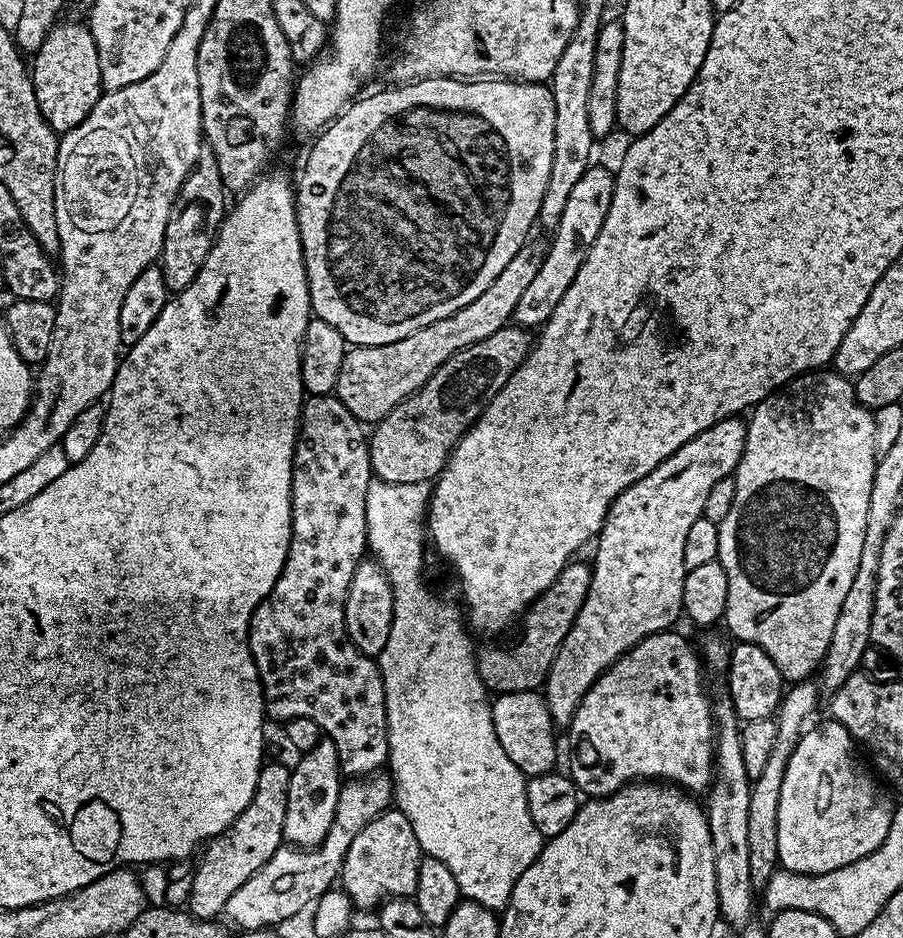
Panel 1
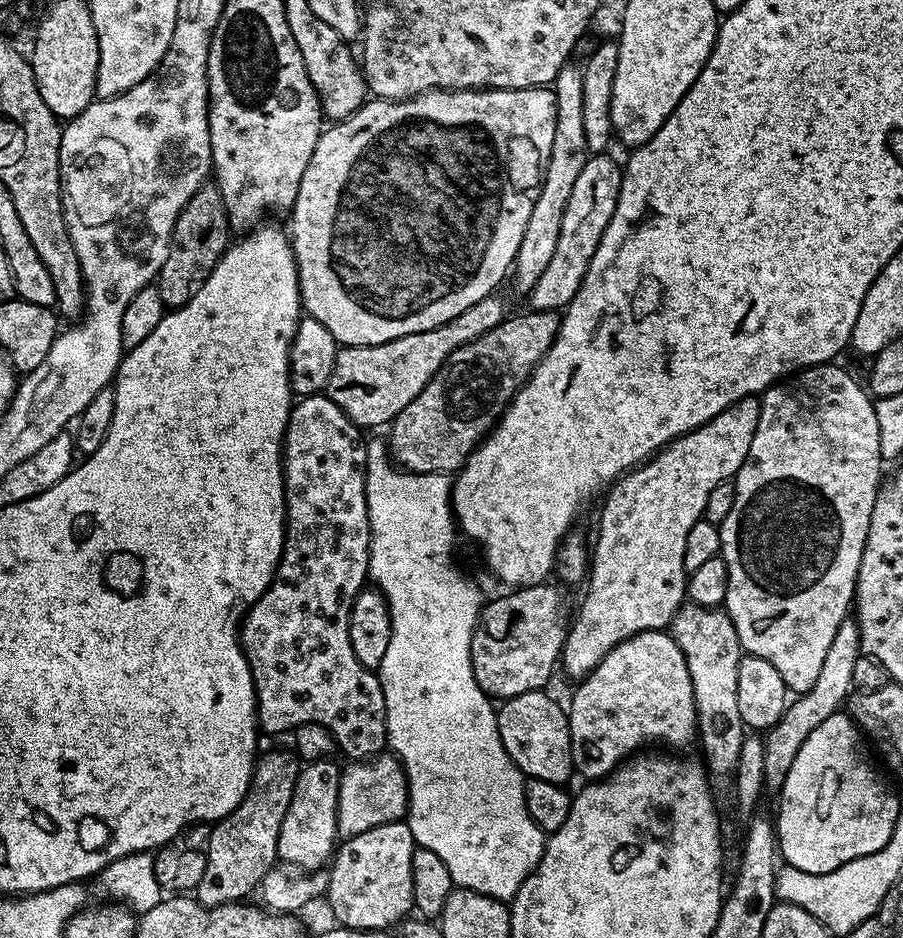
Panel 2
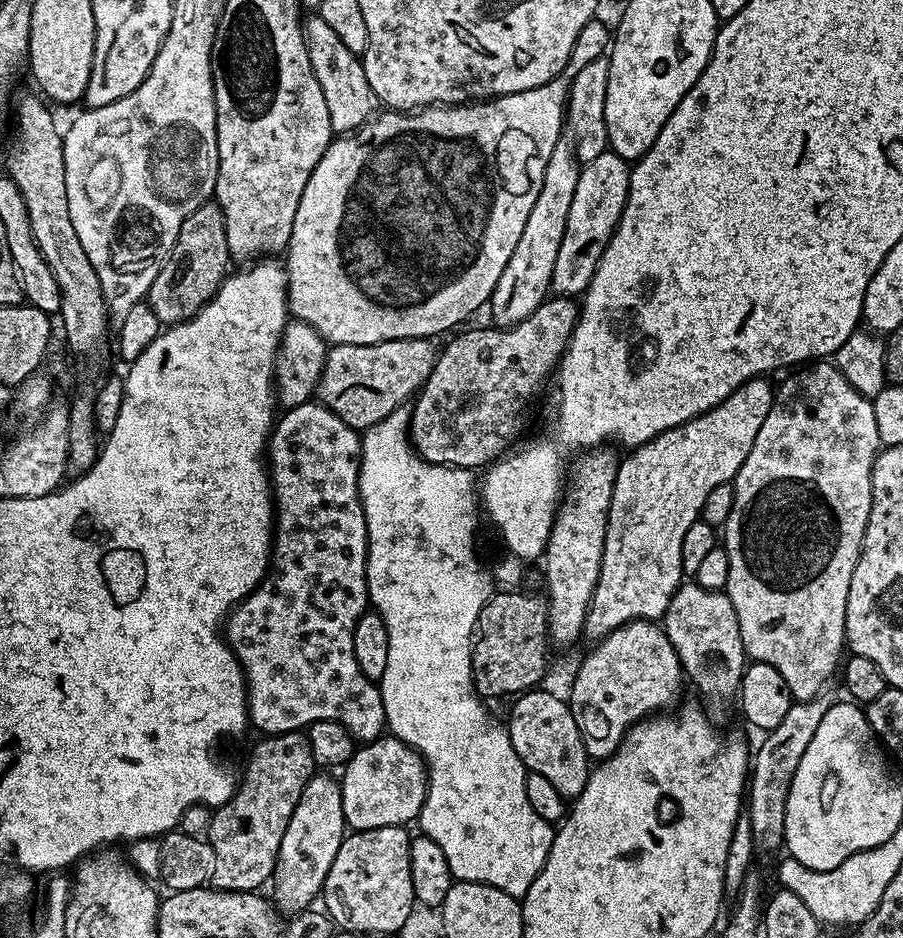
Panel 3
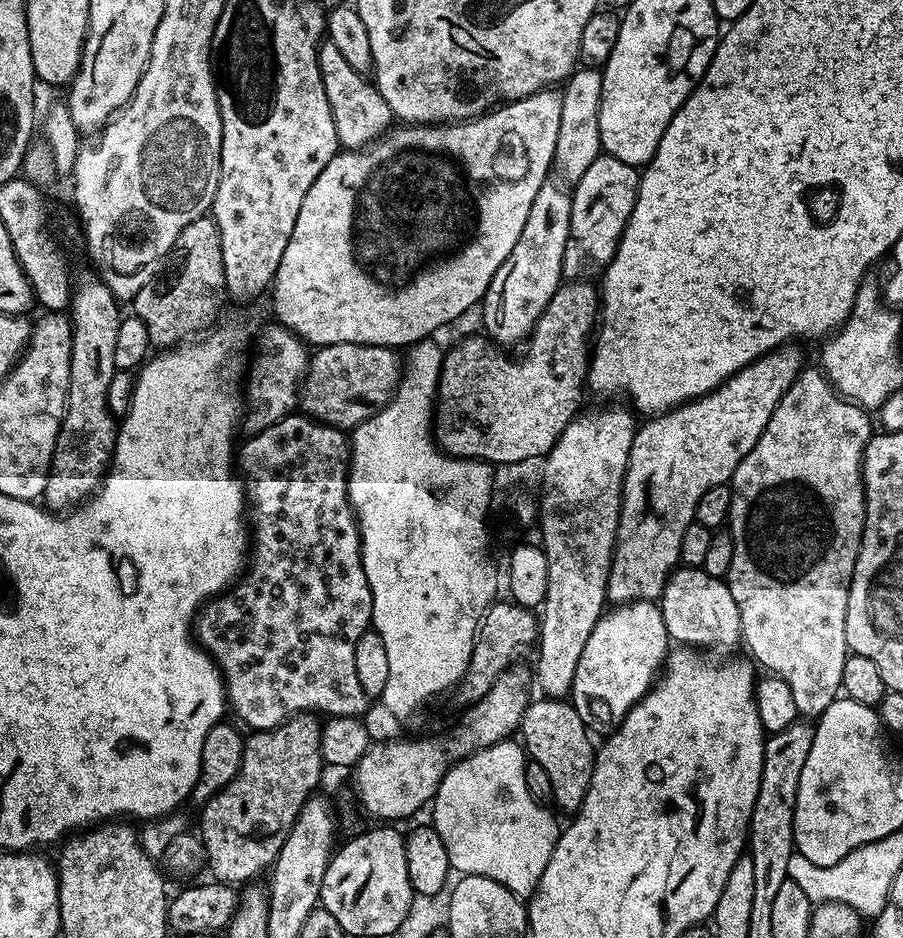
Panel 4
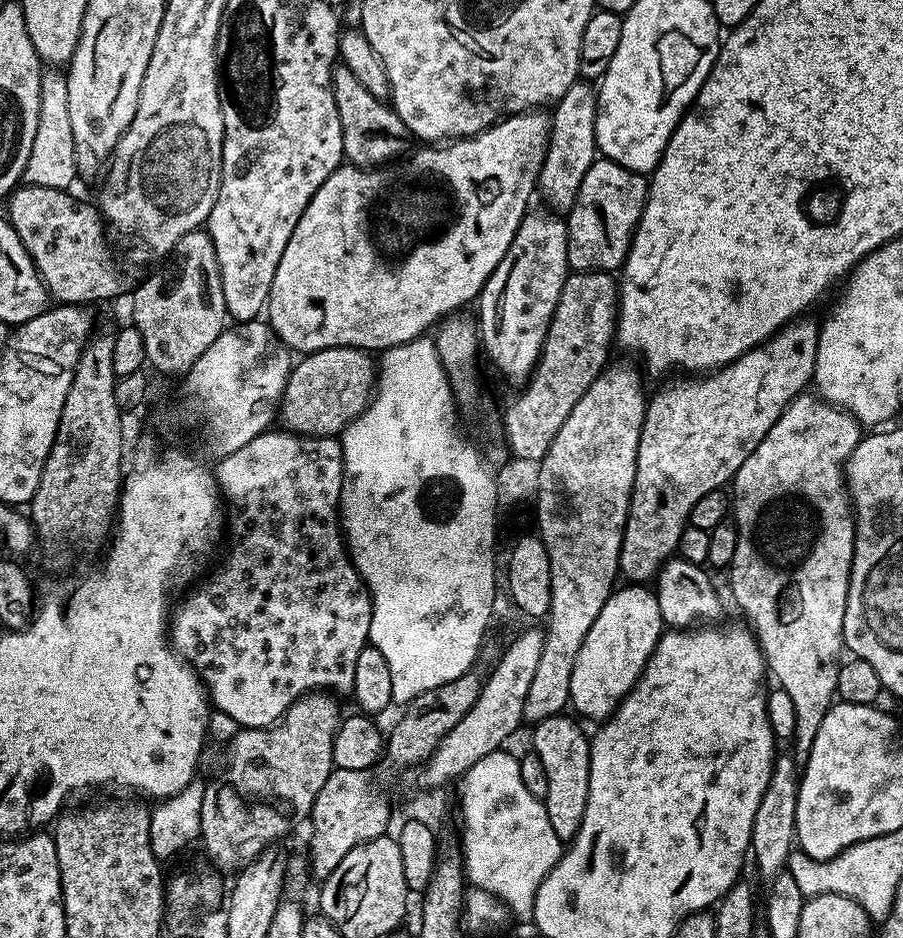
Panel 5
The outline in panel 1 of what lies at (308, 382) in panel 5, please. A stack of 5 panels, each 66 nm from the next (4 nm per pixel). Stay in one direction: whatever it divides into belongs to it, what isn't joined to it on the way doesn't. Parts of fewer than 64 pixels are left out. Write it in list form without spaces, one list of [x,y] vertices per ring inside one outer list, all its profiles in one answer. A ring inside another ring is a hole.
[[[542,243],[524,244],[510,258],[510,263],[502,269],[502,274],[470,302],[470,306],[462,306],[462,310],[454,310],[446,318],[438,318],[438,322],[430,322],[422,330],[402,338],[398,342],[390,342],[382,346],[361,348],[352,346],[345,351],[342,358],[342,370],[338,370],[338,382],[334,393],[354,414],[354,418],[365,425],[375,425],[376,421],[386,418],[394,406],[398,406],[407,396],[417,392],[423,384],[458,350],[474,346],[474,342],[482,342],[482,338],[490,338],[497,330],[509,327],[514,310],[526,286],[538,274],[538,266],[542,266],[546,248]]]

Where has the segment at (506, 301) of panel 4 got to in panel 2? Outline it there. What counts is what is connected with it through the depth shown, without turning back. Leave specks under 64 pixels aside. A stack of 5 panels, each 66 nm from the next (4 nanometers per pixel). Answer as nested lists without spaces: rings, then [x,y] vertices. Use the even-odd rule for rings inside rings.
[[[569,62],[556,75],[551,85],[556,96],[556,117],[554,118],[554,142],[550,146],[550,162],[546,166],[544,181],[540,187],[538,198],[534,202],[534,210],[530,210],[530,222],[526,222],[526,234],[522,234],[522,246],[518,246],[514,276],[516,272],[516,288],[521,294],[532,291],[532,287],[542,278],[546,266],[550,266],[550,258],[554,255],[554,246],[558,246],[558,230],[562,230],[562,214],[566,214],[566,202],[570,202],[570,193],[574,191],[574,182],[578,174],[582,174],[582,166],[586,166],[588,143],[586,129],[582,118],[582,78],[583,67]]]

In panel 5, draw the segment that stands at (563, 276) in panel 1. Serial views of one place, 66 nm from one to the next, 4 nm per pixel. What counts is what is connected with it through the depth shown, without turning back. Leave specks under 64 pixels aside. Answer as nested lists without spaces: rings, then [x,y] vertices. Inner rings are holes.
[[[598,158],[590,166],[590,170],[586,170],[586,178],[582,178],[582,186],[576,195],[576,201],[572,203],[572,211],[567,213],[566,223],[568,225],[568,266],[572,272],[606,272],[615,273],[624,267],[624,260],[628,256],[628,251],[632,245],[632,236],[636,232],[636,227],[640,221],[640,215],[644,209],[644,204],[648,201],[648,180],[641,173],[626,170],[626,166],[618,166],[618,162],[613,160],[605,160]]]

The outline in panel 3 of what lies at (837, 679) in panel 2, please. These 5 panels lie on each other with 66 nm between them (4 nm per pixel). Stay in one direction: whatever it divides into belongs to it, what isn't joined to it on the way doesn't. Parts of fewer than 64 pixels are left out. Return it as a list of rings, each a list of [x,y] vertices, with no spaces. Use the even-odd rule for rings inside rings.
[[[828,694],[794,702],[790,710],[786,710],[786,718],[782,718],[774,730],[766,733],[757,752],[755,749],[750,760],[750,781],[746,788],[746,814],[750,818],[757,853],[776,852],[784,848],[786,798],[790,794],[790,782],[794,782],[798,762],[802,762],[802,754],[806,754],[810,738],[814,738],[818,731],[818,722],[822,722],[822,717],[833,702],[833,697],[828,697]]]

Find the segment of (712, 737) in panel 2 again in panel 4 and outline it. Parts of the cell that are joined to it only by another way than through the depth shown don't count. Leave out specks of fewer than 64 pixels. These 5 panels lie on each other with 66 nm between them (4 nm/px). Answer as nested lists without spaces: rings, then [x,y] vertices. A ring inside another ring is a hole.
[[[680,566],[673,570],[658,603],[668,639],[677,645],[693,650],[713,648],[716,652],[728,652],[741,643],[738,602],[734,602],[727,583],[721,577],[706,574],[703,567]]]

